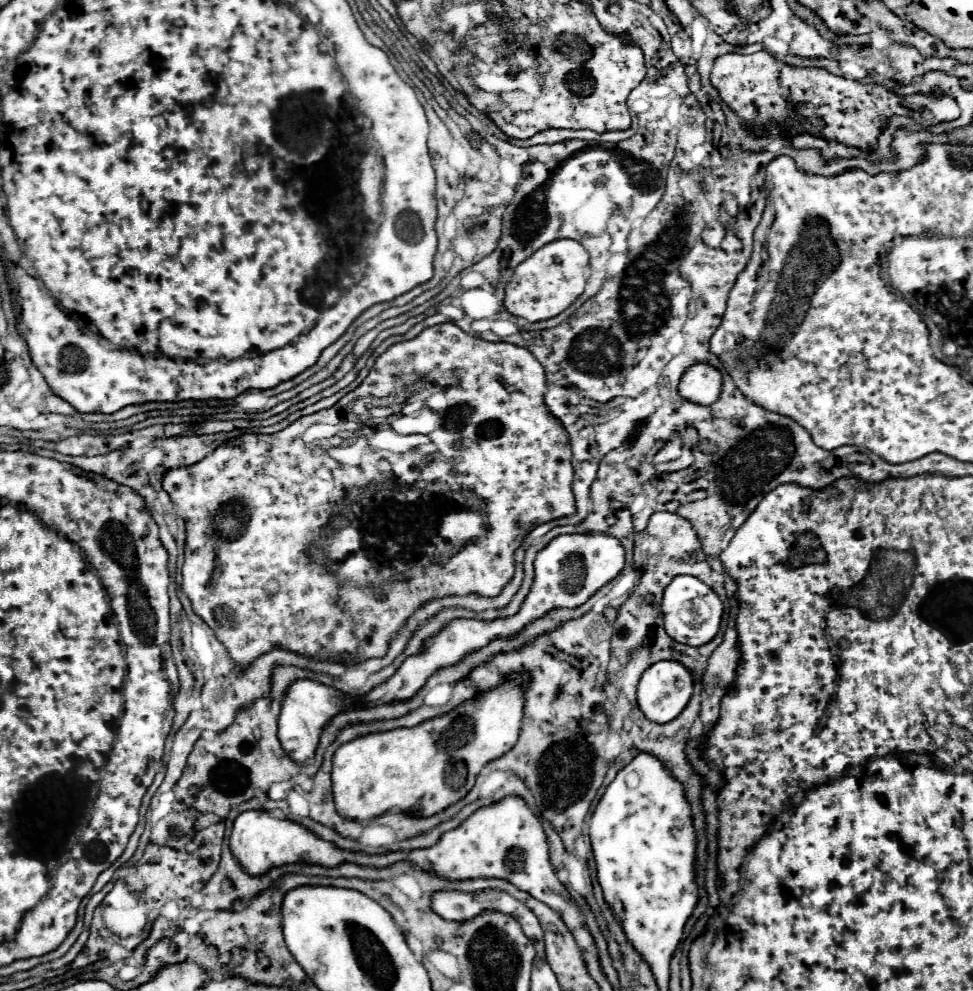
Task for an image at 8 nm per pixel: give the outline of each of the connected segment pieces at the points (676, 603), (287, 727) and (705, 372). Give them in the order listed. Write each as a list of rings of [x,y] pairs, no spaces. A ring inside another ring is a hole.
[[[678,575],[672,579],[672,583],[664,591],[664,601],[662,601],[662,611],[664,611],[664,627],[666,633],[684,645],[700,647],[708,641],[712,641],[720,631],[722,623],[722,613],[724,605],[716,591],[702,583],[700,579],[692,575]],[[710,601],[710,603],[708,603]]]
[[[294,679],[284,693],[278,717],[278,739],[286,755],[298,763],[310,761],[314,757],[324,725],[330,721],[330,717],[336,715],[336,709],[344,709],[344,701],[350,701],[350,697],[334,687],[312,679]]]
[[[710,363],[690,365],[678,383],[678,395],[696,405],[712,405],[722,393],[722,373]]]

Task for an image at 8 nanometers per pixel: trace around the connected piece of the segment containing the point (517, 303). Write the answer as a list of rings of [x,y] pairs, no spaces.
[[[556,239],[542,249],[538,249],[528,261],[522,261],[506,287],[506,309],[524,317],[526,321],[542,321],[556,317],[566,307],[570,307],[584,291],[588,277],[588,251],[582,243],[574,239]]]

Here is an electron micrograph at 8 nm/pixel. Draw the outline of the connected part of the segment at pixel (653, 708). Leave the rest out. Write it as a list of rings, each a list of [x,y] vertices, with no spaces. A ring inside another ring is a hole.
[[[658,661],[644,671],[644,675],[638,683],[638,705],[650,721],[668,723],[682,713],[682,709],[690,701],[690,693],[692,693],[690,671],[674,661]]]

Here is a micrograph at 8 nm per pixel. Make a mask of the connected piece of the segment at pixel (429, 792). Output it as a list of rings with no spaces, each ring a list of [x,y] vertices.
[[[528,671],[510,673],[500,685],[476,693],[472,699],[462,701],[458,707],[444,715],[422,721],[414,727],[400,727],[392,731],[362,735],[340,745],[332,757],[332,787],[336,797],[336,809],[340,809],[344,817],[356,817],[358,821],[366,821],[390,809],[404,809],[430,817],[456,803],[472,789],[480,769],[488,761],[504,755],[518,741],[518,731],[524,717],[524,691],[528,681]]]

